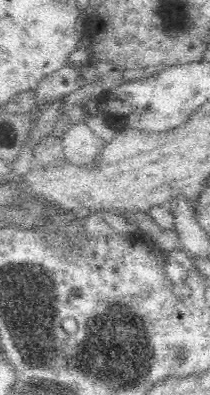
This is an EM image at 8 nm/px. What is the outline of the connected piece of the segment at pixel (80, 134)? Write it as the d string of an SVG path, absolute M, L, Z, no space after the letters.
M78 116L76 122L63 135L64 155L72 165L88 165L94 163L104 149L104 141L92 132Z

